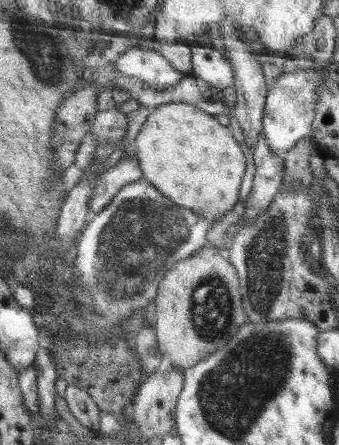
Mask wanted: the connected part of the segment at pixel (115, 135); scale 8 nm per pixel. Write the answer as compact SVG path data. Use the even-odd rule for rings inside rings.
M113 108L109 111L99 111L95 123L91 127L92 135L100 143L117 143L122 139L128 127L128 115Z

